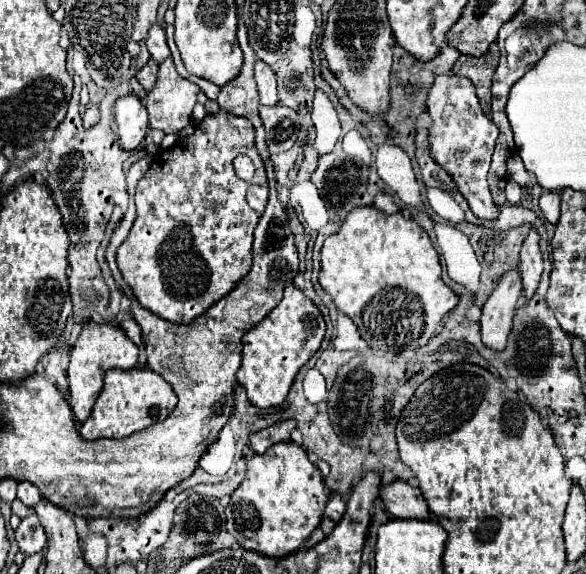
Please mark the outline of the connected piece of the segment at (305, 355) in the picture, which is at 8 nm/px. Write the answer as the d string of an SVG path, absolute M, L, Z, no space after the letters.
M293 283L285 285L283 301L243 335L243 363L237 371L237 381L245 387L249 401L259 409L281 405L293 385L297 371L321 347L323 335L325 321L317 305Z

